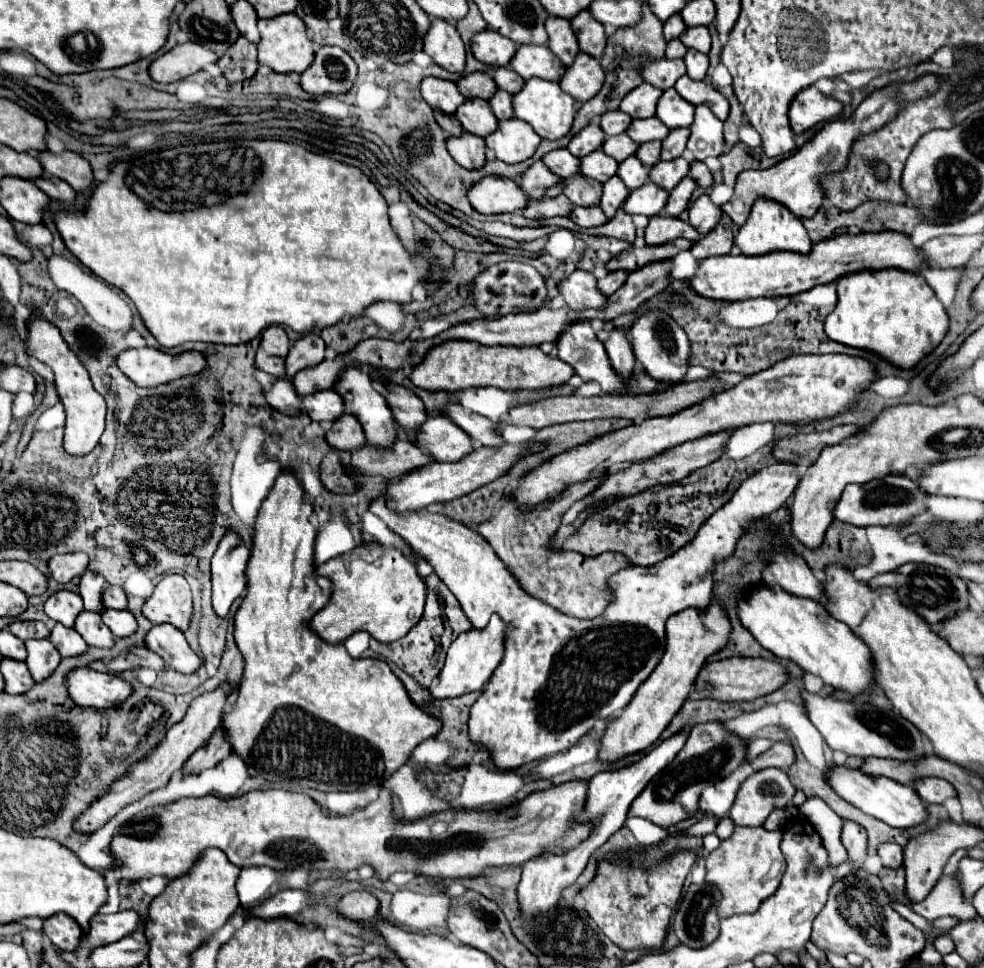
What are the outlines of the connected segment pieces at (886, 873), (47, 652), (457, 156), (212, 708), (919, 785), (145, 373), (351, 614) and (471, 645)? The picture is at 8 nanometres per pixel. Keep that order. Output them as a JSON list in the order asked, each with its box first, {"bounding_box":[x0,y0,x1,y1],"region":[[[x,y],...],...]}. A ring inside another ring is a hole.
[{"bounding_box":[879,868,907,904],"region":[[[883,868],[879,872],[879,876],[883,880],[885,890],[891,896],[895,894],[903,904],[907,904],[907,900],[905,900],[905,872],[903,872],[903,868],[899,868],[899,870],[887,870],[887,868]]]},{"bounding_box":[25,640,61,682],"region":[[[25,640],[25,648],[27,648],[25,664],[31,676],[35,678],[35,682],[41,682],[43,678],[47,678],[61,662],[59,652],[49,640]]]},{"bounding_box":[447,130,485,168],"region":[[[463,130],[461,136],[451,136],[447,140],[447,150],[457,164],[463,168],[479,168],[485,162],[485,142],[483,138]]]},{"bounding_box":[75,684,231,832],"region":[[[223,684],[221,688],[217,688],[215,692],[207,692],[207,694],[201,694],[199,698],[195,698],[185,714],[185,718],[181,722],[177,722],[175,726],[169,728],[169,732],[165,734],[165,738],[159,742],[159,746],[145,758],[141,760],[139,764],[131,766],[129,772],[117,780],[111,790],[97,798],[93,802],[93,806],[89,810],[85,810],[79,820],[75,822],[75,830],[83,830],[83,832],[95,832],[99,830],[107,820],[111,820],[123,806],[127,806],[129,802],[135,802],[139,800],[141,796],[149,794],[151,790],[155,788],[161,788],[169,782],[171,774],[179,768],[183,768],[185,760],[193,754],[193,750],[197,750],[199,746],[203,746],[203,742],[207,742],[207,738],[211,736],[211,730],[215,730],[215,726],[221,724],[221,708],[227,700],[227,696],[231,694],[231,688],[227,684]]]},{"bounding_box":[913,778,957,804],"region":[[[919,778],[919,782],[913,782],[913,788],[929,804],[943,804],[947,798],[957,796],[957,790],[941,778]]]},{"bounding_box":[117,346,207,388],"region":[[[145,346],[119,354],[117,366],[137,386],[155,388],[159,384],[167,384],[183,376],[199,374],[207,366],[207,360],[201,352],[195,350],[187,350],[177,356],[171,356],[161,350]]]},{"bounding_box":[309,546,425,644],"region":[[[357,546],[317,566],[315,574],[329,578],[333,590],[329,602],[309,620],[309,628],[329,644],[345,642],[359,630],[369,632],[379,642],[395,642],[403,638],[423,614],[425,582],[419,578],[411,558],[391,546]]]},{"bounding_box":[431,614,509,698],"region":[[[493,614],[485,628],[471,628],[471,630],[459,634],[457,640],[447,650],[447,660],[439,674],[439,678],[441,678],[439,686],[431,688],[433,698],[455,698],[455,696],[461,696],[461,694],[467,694],[473,690],[481,690],[485,686],[485,682],[489,680],[489,676],[493,674],[493,670],[503,660],[507,630],[509,630],[507,622],[503,622],[503,618],[499,614]]]}]

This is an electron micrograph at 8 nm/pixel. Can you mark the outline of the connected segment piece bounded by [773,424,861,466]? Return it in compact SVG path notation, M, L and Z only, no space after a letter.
M849 424L849 426L837 426L831 428L827 432L811 432L811 434L795 434L795 436L787 436L781 438L773 450L773 454L777 456L777 460L785 460L785 462L793 462L793 464L803 464L803 466L811 466L823 448L839 444L847 438L853 438L855 434L859 434L859 426Z

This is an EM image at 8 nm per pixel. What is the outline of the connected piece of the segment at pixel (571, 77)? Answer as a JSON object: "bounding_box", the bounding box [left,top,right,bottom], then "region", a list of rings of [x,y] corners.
{"bounding_box":[559,52,603,102],"region":[[[579,52],[571,66],[567,66],[565,74],[559,80],[559,86],[563,92],[573,96],[577,102],[587,102],[587,98],[593,98],[599,92],[599,86],[603,84],[603,70],[599,62],[585,52]]]}

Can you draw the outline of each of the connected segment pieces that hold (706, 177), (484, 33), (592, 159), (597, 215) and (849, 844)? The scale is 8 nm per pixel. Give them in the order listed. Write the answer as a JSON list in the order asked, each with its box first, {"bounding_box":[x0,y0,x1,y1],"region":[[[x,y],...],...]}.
[{"bounding_box":[689,160,713,188],"region":[[[693,160],[693,162],[691,162],[689,176],[691,176],[701,188],[709,188],[709,186],[713,184],[713,176],[711,176],[709,168],[707,168],[703,162],[699,162],[699,160]]]},{"bounding_box":[471,30,517,66],"region":[[[481,30],[471,38],[473,56],[487,66],[507,66],[515,50],[517,44],[501,34],[495,34],[495,30]]]},{"bounding_box":[579,150,617,182],"region":[[[595,150],[583,158],[579,158],[581,164],[579,164],[579,172],[583,176],[589,176],[593,180],[599,180],[599,182],[607,182],[607,178],[615,176],[615,170],[617,170],[617,162],[603,154],[601,150]]]},{"bounding_box":[569,206,607,228],"region":[[[573,206],[569,218],[579,224],[581,228],[591,228],[591,226],[601,226],[607,222],[607,216],[599,210],[599,206]]]},{"bounding_box":[841,820,867,868],"region":[[[843,820],[841,842],[849,852],[849,860],[859,868],[867,856],[867,832],[853,820]]]}]

